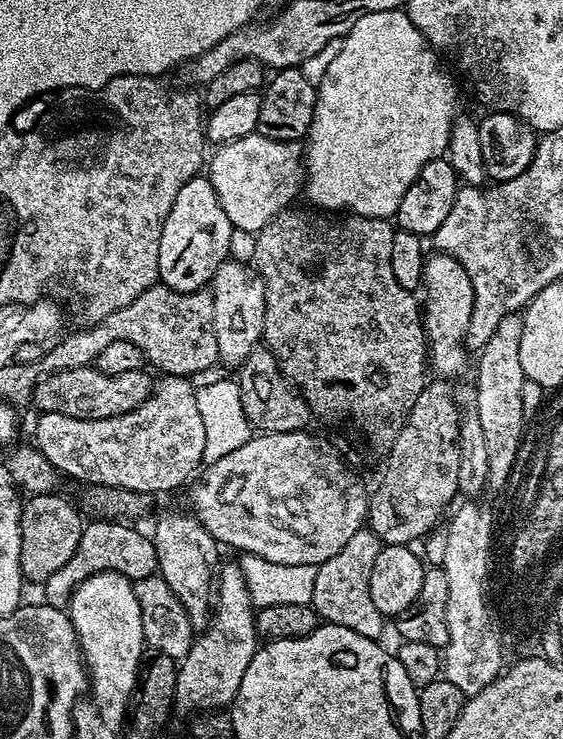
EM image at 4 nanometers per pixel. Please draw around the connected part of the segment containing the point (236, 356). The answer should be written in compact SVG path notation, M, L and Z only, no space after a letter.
M229 258L218 266L210 285L214 304L214 334L218 338L219 363L239 366L261 343L264 334L266 298L264 284L251 267Z

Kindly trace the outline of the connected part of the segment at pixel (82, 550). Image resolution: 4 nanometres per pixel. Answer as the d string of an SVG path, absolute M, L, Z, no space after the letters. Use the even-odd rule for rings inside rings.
M93 519L85 523L82 538L78 538L78 550L70 554L70 562L66 562L66 566L61 566L54 574L50 574L50 578L44 580L43 603L67 609L68 599L74 589L86 582L86 578L99 572L117 572L133 582L157 575L156 548L152 545L151 535L143 536L136 526L128 522Z

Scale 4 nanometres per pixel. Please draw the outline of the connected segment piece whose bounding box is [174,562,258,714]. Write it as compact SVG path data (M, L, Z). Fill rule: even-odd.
M239 563L227 564L219 569L216 577L212 614L176 669L174 704L179 711L181 708L191 714L203 714L227 709L238 694L246 666L250 666L250 658L254 658L258 647L256 612L246 590L246 578Z

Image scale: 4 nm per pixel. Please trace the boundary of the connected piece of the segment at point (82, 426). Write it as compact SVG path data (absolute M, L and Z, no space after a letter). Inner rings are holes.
M164 374L159 378L161 380L153 383L152 391L142 406L130 410L130 414L118 414L114 418L101 420L79 420L53 412L43 413L36 424L35 447L56 467L57 473L64 475L65 472L76 480L85 480L88 486L101 484L131 492L157 494L172 492L184 483L187 485L205 463L206 426L202 426L202 414L198 411L197 385L187 376Z

